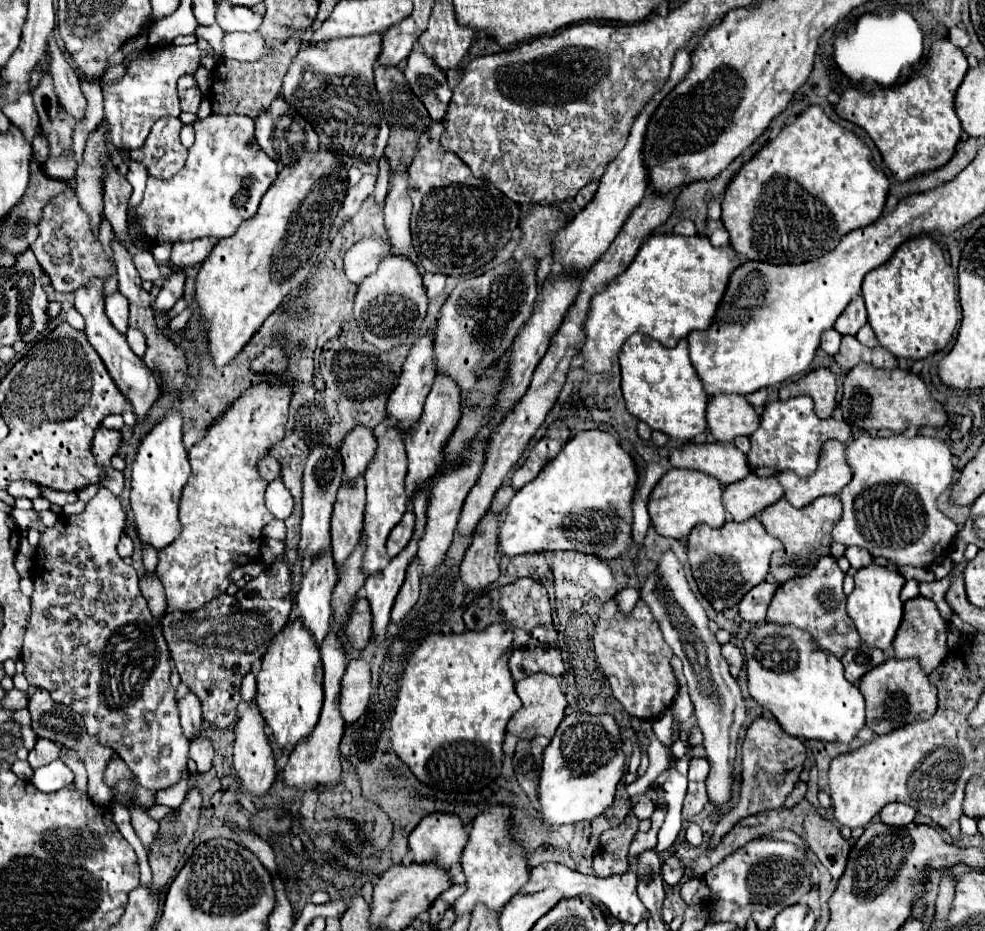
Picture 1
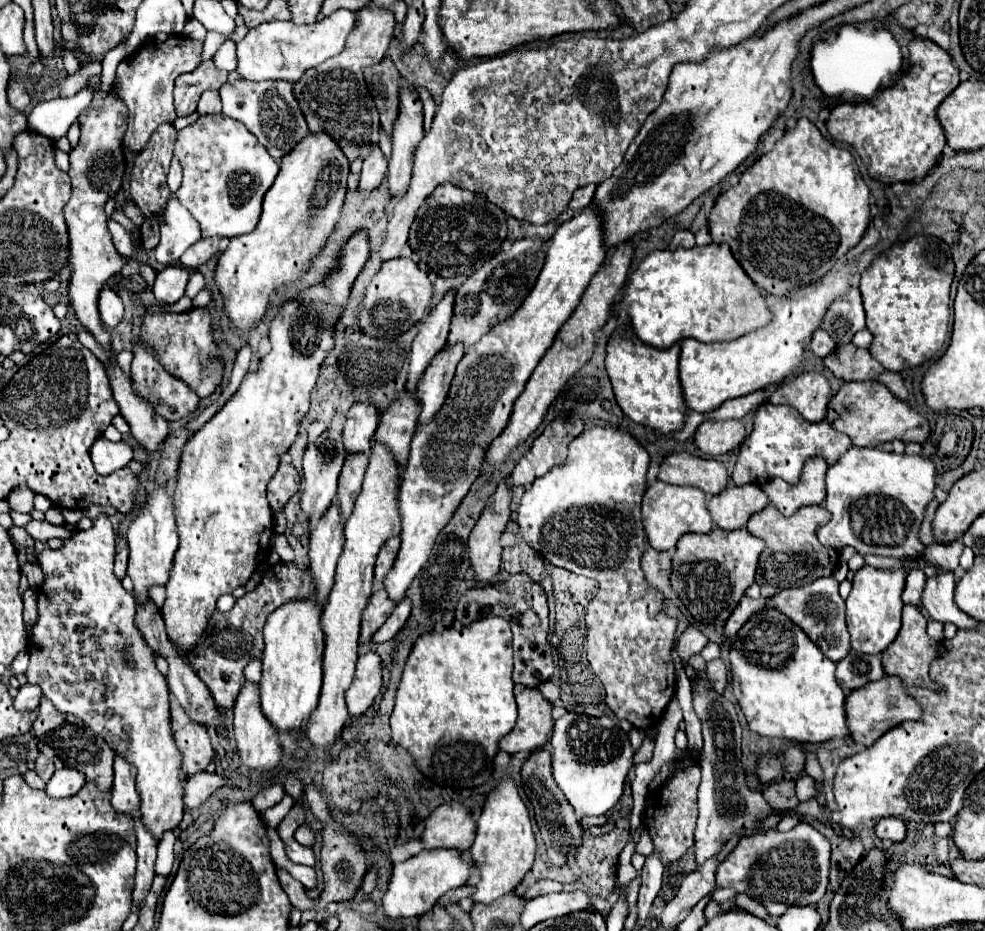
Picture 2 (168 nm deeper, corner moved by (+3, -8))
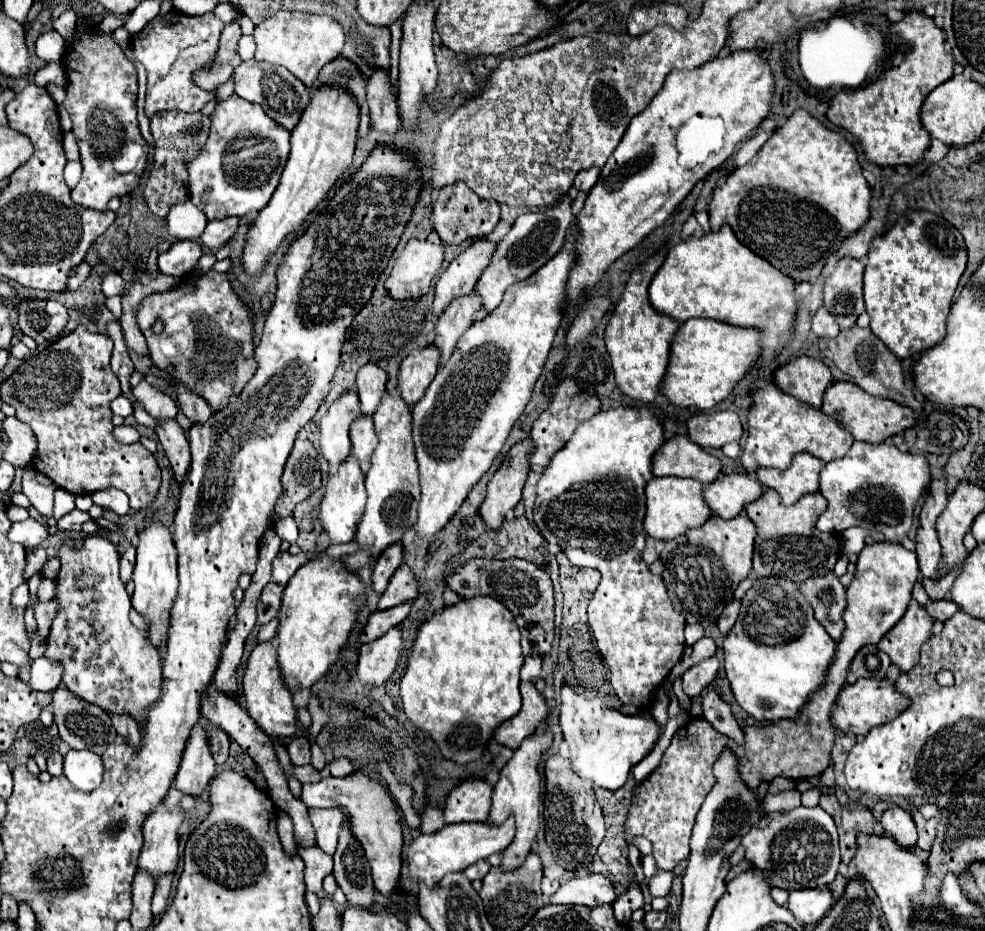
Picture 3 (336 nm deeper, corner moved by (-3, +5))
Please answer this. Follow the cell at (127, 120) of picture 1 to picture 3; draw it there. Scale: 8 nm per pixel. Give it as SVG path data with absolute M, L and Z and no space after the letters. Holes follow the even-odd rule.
M170 11L164 17L154 17L138 35L132 37L134 57L144 65L148 73L148 91L144 111L150 119L154 113L164 109L180 109L180 111L200 111L210 99L214 99L212 91L202 91L196 87L190 77L192 71L212 63L214 53L218 49L218 39L224 29L224 23L214 15L182 15L178 11Z

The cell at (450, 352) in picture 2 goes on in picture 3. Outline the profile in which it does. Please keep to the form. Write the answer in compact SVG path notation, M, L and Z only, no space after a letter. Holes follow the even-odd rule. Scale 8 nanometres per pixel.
M472 291L466 297L454 299L448 309L440 315L436 321L436 341L434 347L440 351L440 365L448 363L452 357L452 351L456 349L458 339L464 335L464 331L480 319L478 313L484 313L480 305L480 297Z

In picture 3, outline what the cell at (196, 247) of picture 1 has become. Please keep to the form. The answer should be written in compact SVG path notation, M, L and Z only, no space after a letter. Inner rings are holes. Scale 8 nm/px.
M228 217L220 221L210 221L204 233L200 235L200 245L206 249L220 249L238 229L238 217Z

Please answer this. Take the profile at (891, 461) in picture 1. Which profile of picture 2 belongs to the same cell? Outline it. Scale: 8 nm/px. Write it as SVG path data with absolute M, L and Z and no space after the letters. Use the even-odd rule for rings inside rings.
M852 446L826 472L824 508L832 514L832 520L818 530L818 540L830 548L852 546L862 556L920 556L924 546L918 540L918 528L926 504L934 498L934 488L936 468L928 458Z

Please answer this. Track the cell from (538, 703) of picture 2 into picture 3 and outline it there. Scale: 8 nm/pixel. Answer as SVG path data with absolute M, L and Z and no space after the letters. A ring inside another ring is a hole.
M520 683L522 693L522 709L516 717L504 721L494 731L494 741L506 745L510 749L518 749L520 743L532 735L540 723L544 723L550 715L548 703L544 695L534 687L534 683Z

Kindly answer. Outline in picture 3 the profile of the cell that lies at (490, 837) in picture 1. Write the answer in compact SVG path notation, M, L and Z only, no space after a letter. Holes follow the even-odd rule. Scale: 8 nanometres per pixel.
M544 731L540 735L530 735L528 739L524 739L524 743L514 751L514 757L500 771L500 779L498 779L494 793L492 793L492 809L488 815L488 823L502 825L510 815L516 819L516 835L514 835L512 843L502 851L502 863L500 863L502 871L514 871L516 867L520 867L524 863L526 855L532 851L532 845L536 841L536 835L540 829L538 761L550 745L552 745L552 733L548 733L548 731Z

